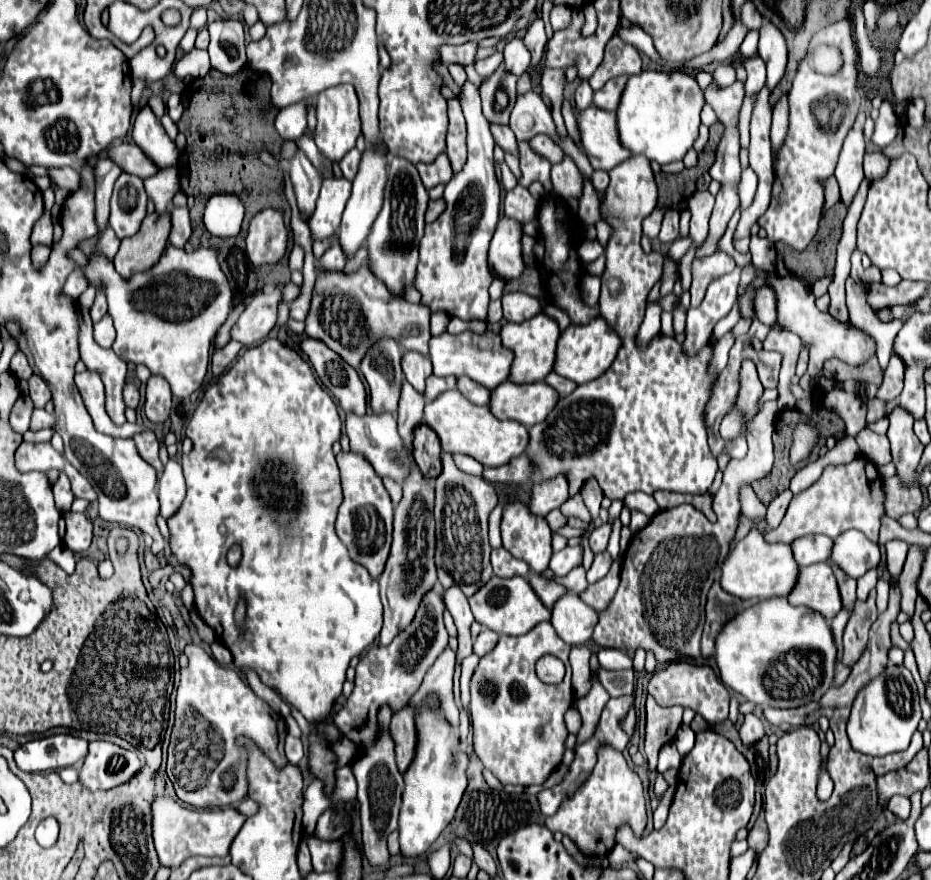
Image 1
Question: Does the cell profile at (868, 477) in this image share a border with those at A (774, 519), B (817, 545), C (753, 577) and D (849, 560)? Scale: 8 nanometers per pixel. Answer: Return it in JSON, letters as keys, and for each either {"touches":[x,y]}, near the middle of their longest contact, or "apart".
{"A":{"touches":[783,516]},"B":{"touches":[813,534]},"C":{"touches":[774,543]},"D":{"touches":[859,531]}}

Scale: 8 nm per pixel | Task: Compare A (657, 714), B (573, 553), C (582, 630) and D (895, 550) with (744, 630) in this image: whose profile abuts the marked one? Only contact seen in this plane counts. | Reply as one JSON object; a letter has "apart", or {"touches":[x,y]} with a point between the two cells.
{"A":"apart","B":"apart","C":"apart","D":"apart"}

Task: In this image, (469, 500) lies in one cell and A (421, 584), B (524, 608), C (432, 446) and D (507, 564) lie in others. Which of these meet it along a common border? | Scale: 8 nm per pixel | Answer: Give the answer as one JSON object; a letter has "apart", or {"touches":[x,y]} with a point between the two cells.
{"A":{"touches":[435,533]},"B":{"touches":[481,588]},"C":{"touches":[441,466]},"D":{"touches":[490,563]}}

